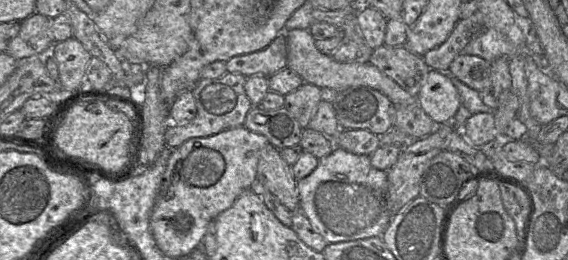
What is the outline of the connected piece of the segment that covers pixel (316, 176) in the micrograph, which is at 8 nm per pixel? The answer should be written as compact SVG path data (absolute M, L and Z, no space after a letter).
M335 148L329 155L319 159L312 173L297 180L296 186L299 194L299 210L327 244L381 236L393 217L388 209L387 173L372 166L370 155L354 154L342 148Z

